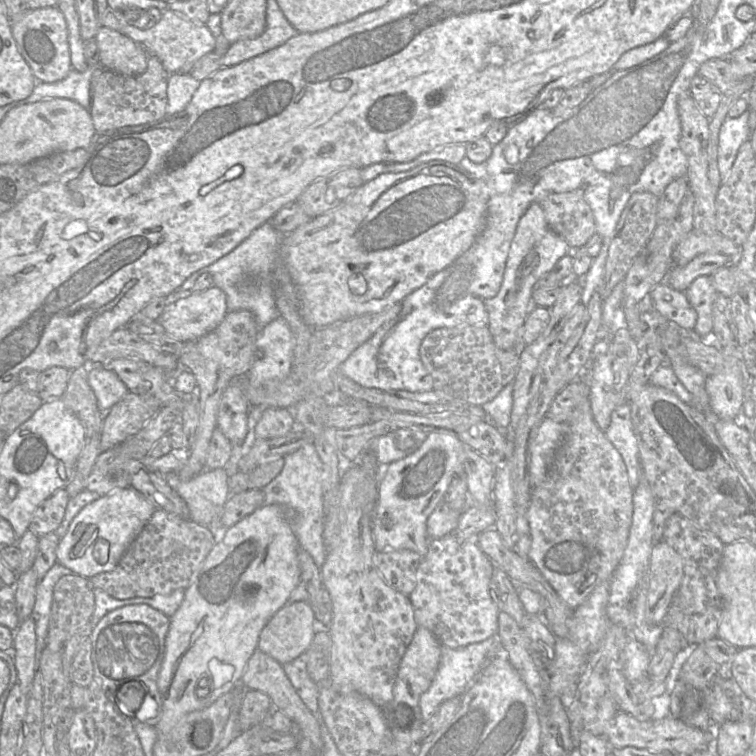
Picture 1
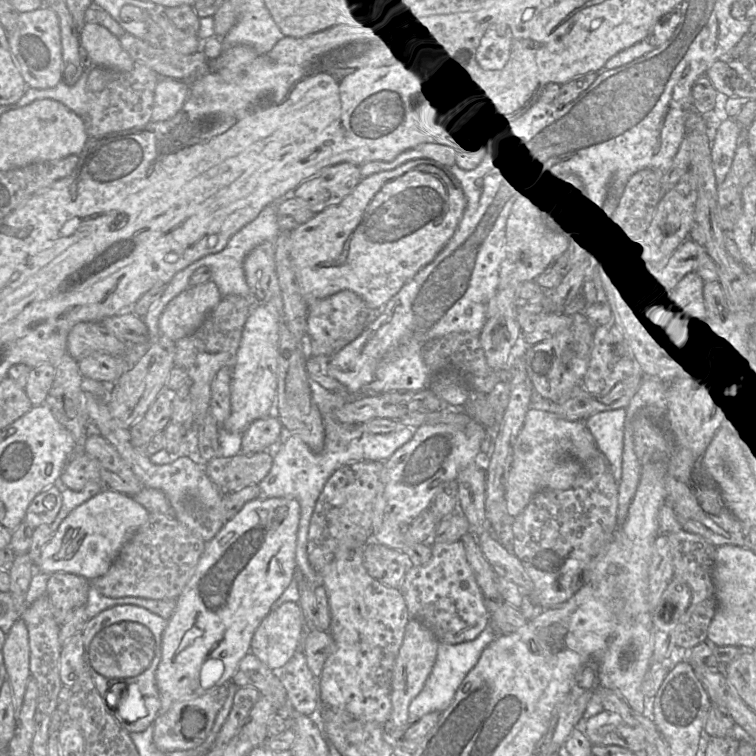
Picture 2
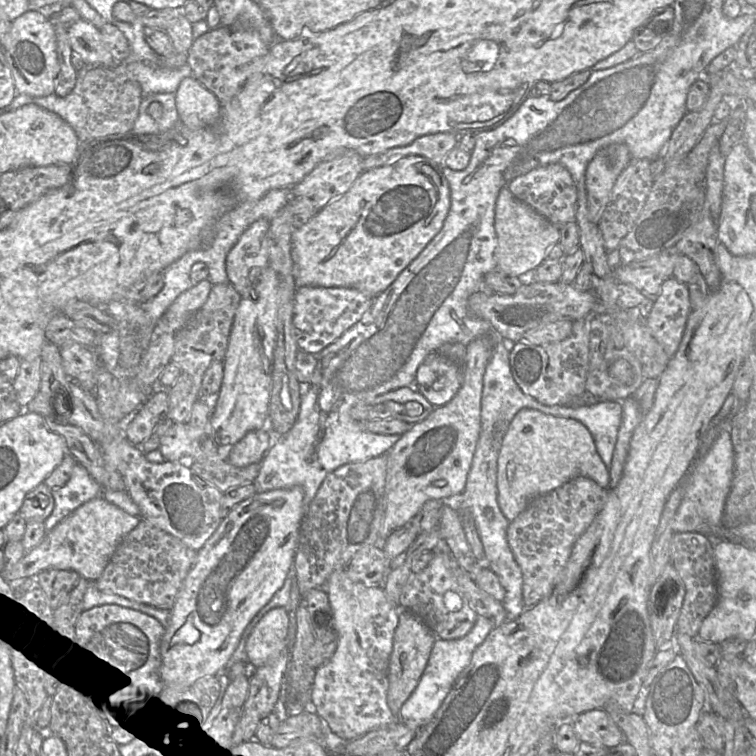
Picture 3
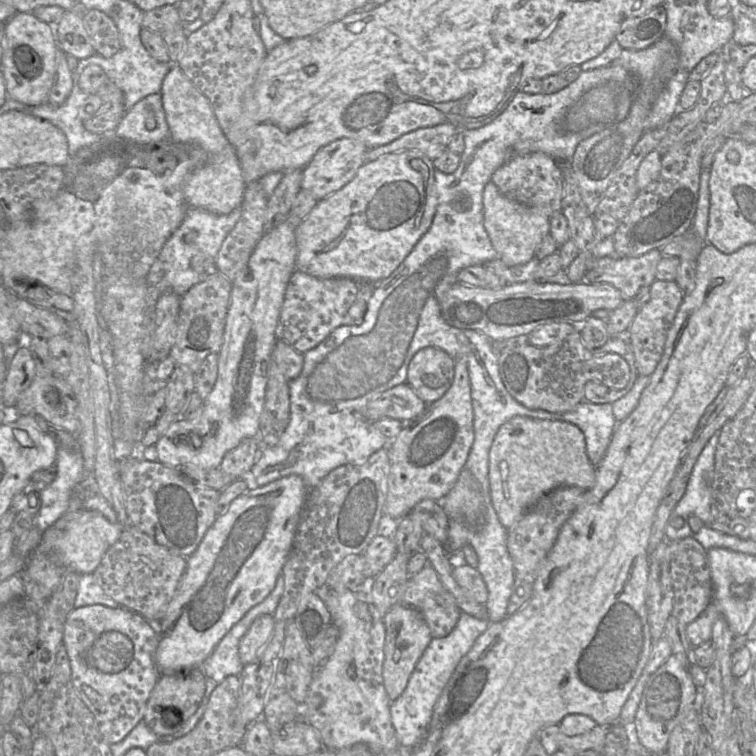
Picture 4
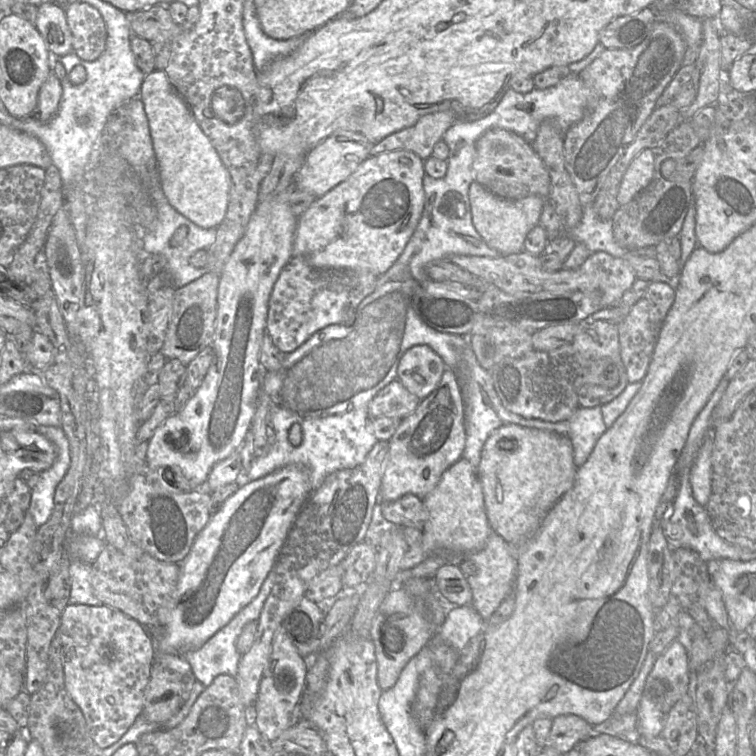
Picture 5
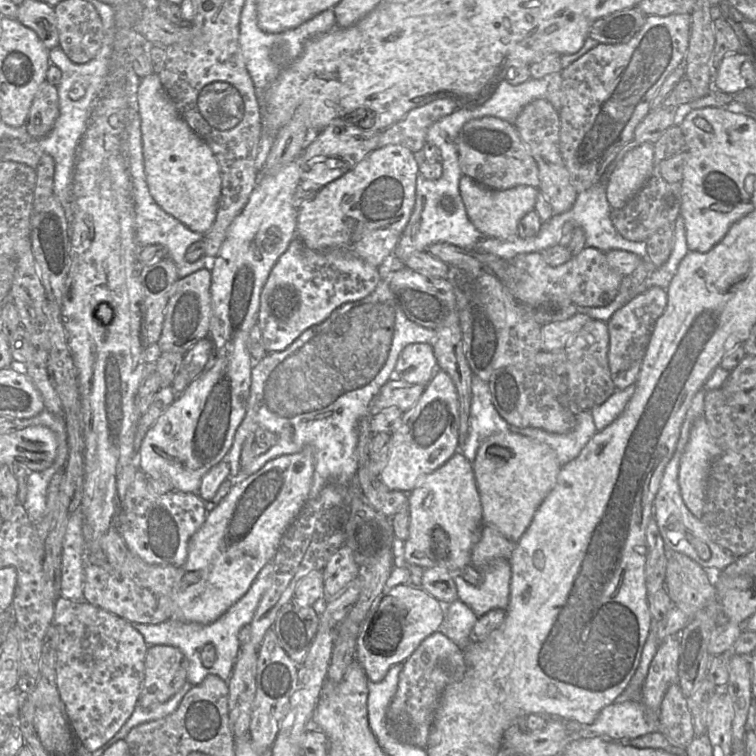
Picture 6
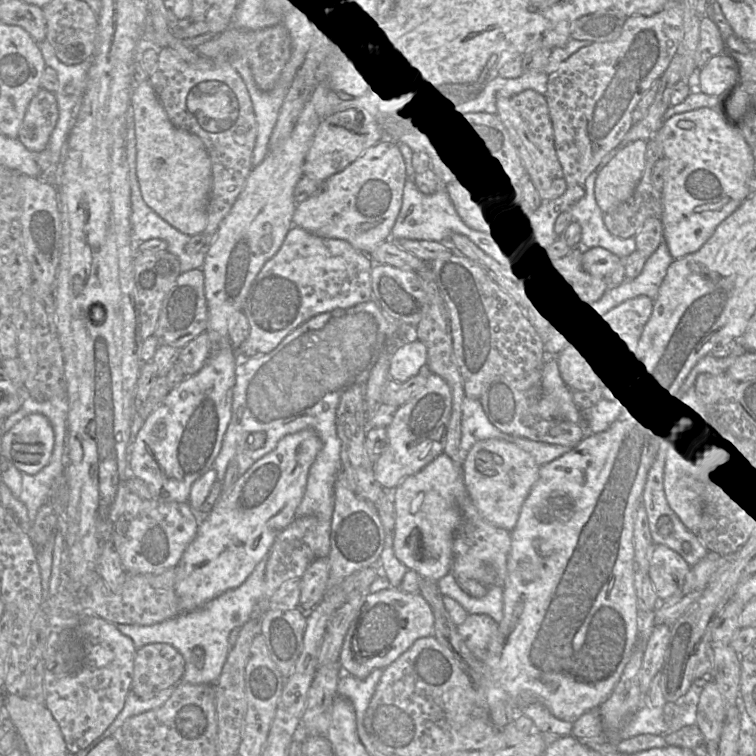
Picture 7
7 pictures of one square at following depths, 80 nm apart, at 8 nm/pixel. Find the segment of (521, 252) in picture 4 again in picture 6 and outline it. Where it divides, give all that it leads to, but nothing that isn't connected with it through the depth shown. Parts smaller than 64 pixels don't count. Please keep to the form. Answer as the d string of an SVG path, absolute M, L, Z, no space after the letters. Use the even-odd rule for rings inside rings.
M464 175L459 182L459 191L472 225L487 237L504 240L518 235L519 221L535 209L536 198L539 194L539 190L532 186L518 186L507 190L486 188Z

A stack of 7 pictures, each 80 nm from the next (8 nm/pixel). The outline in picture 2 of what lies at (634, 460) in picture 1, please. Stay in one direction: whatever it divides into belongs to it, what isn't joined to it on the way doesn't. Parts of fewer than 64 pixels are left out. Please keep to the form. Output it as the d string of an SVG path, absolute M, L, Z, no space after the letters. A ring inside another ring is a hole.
M626 408L594 413L583 420L593 435L597 448L611 466L621 467L626 423Z

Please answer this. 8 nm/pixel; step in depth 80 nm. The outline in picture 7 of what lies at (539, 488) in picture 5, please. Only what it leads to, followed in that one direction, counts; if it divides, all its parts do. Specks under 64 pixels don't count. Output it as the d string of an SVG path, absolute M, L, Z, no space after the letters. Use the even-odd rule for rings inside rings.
M500 439L477 442L462 462L464 483L479 514L490 524L509 532L517 524L522 505L539 477L539 468L529 453Z

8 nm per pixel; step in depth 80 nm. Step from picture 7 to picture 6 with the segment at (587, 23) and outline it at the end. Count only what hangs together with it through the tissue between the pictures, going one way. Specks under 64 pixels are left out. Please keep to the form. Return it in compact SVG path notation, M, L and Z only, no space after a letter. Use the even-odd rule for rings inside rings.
M637 7L616 11L594 21L588 36L601 44L626 43L642 29L647 16Z

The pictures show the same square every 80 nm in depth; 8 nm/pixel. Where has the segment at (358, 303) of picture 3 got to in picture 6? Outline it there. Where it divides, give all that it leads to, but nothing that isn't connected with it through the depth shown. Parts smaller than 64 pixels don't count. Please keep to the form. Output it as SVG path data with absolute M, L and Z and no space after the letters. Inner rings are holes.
M297 236L273 266L260 294L257 326L268 353L280 352L338 307L365 298L380 280L378 269L343 249L314 251Z

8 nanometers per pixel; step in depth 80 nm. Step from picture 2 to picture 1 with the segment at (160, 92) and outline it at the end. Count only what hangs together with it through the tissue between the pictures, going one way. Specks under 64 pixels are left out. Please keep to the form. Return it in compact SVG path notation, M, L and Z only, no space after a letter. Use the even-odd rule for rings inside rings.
M169 74L166 116L183 111L199 88L200 82L189 74Z

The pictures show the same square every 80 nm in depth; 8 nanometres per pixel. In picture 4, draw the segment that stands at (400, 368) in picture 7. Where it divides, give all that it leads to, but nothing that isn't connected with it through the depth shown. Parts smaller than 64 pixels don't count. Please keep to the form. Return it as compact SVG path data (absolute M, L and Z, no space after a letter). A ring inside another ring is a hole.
M435 347L422 348L409 363L406 384L421 400L427 404L433 403L450 388L455 365L456 361L443 350Z

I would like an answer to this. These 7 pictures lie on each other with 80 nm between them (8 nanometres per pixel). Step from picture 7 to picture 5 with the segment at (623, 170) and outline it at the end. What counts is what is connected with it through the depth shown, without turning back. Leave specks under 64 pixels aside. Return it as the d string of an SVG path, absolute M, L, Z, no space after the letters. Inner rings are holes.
M651 148L644 149L632 160L619 187L617 200L620 206L631 201L651 182L654 175L654 162L655 153Z

